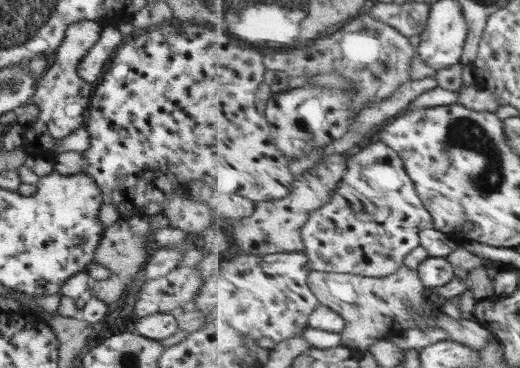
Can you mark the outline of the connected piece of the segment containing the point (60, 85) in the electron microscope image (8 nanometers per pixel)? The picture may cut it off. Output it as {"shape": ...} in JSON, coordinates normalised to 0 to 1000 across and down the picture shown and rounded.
{"shape":[[[150,54],[138,60],[125,82],[123,101],[92,171],[87,193],[71,212],[69,239],[60,280],[69,283],[73,313],[69,329],[56,337],[46,356],[48,383],[40,399],[52,416],[75,418],[65,413],[71,391],[63,394],[65,378],[79,394],[79,408],[104,405],[104,391],[125,375],[144,348],[160,342],[160,299],[165,299],[167,272],[175,261],[175,226],[152,212],[146,198],[148,171],[156,155],[167,147],[167,136],[177,130],[179,117],[188,106],[194,71],[183,57]]]}

